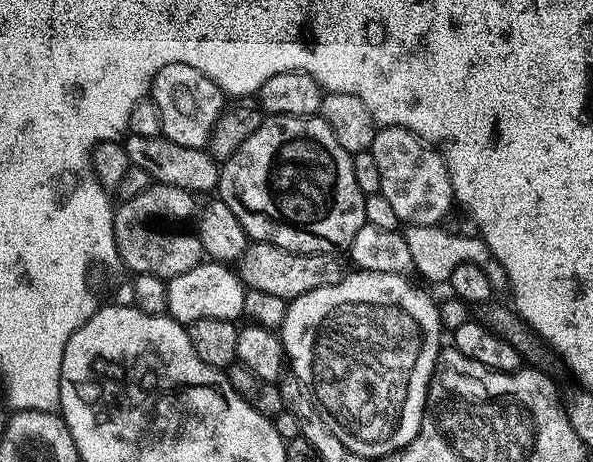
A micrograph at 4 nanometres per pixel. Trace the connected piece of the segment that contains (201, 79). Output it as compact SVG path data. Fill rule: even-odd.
M177 63L164 65L160 73L156 73L152 88L152 97L160 109L162 118L162 134L176 141L176 145L205 148L214 132L214 126L227 106L227 96L210 78L192 65Z

